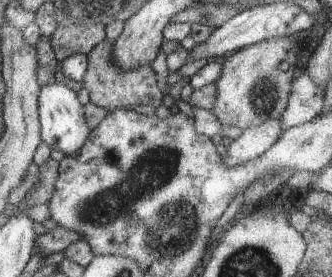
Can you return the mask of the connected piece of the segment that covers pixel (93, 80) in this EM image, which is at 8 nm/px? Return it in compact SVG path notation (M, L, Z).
M109 39L89 51L89 70L83 78L84 87L89 92L90 102L94 105L106 108L109 112L115 109L131 109L137 104L145 104L145 106L153 106L157 108L163 104L164 94L161 93L157 85L157 75L150 65L141 68L126 71L118 67L112 58L113 43Z

